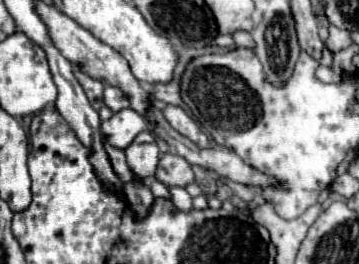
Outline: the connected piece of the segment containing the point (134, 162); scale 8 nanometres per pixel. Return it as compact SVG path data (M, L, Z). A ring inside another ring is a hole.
M144 130L136 136L136 142L132 142L126 150L126 160L132 172L140 178L152 178L156 164L160 160L160 150L156 146L156 138L150 130Z

